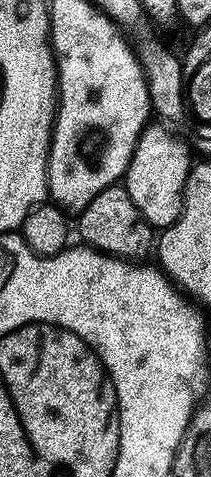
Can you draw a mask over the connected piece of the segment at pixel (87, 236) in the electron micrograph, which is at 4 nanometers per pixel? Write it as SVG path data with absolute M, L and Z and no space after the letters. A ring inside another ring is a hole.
M115 186L100 190L96 198L88 202L88 206L77 217L76 232L82 235L83 245L96 248L108 256L116 256L127 262L137 261L137 256L151 255L156 244L155 229L136 210L128 190L124 186Z

